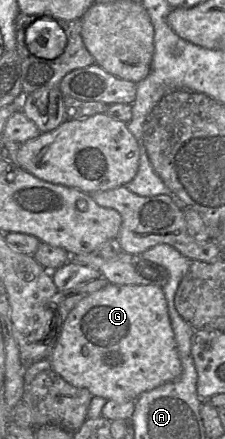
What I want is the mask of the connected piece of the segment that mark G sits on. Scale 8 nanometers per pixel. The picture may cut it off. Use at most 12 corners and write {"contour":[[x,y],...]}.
{"contour":[[116,285],[62,323],[51,369],[124,403],[182,372],[163,289]]}

